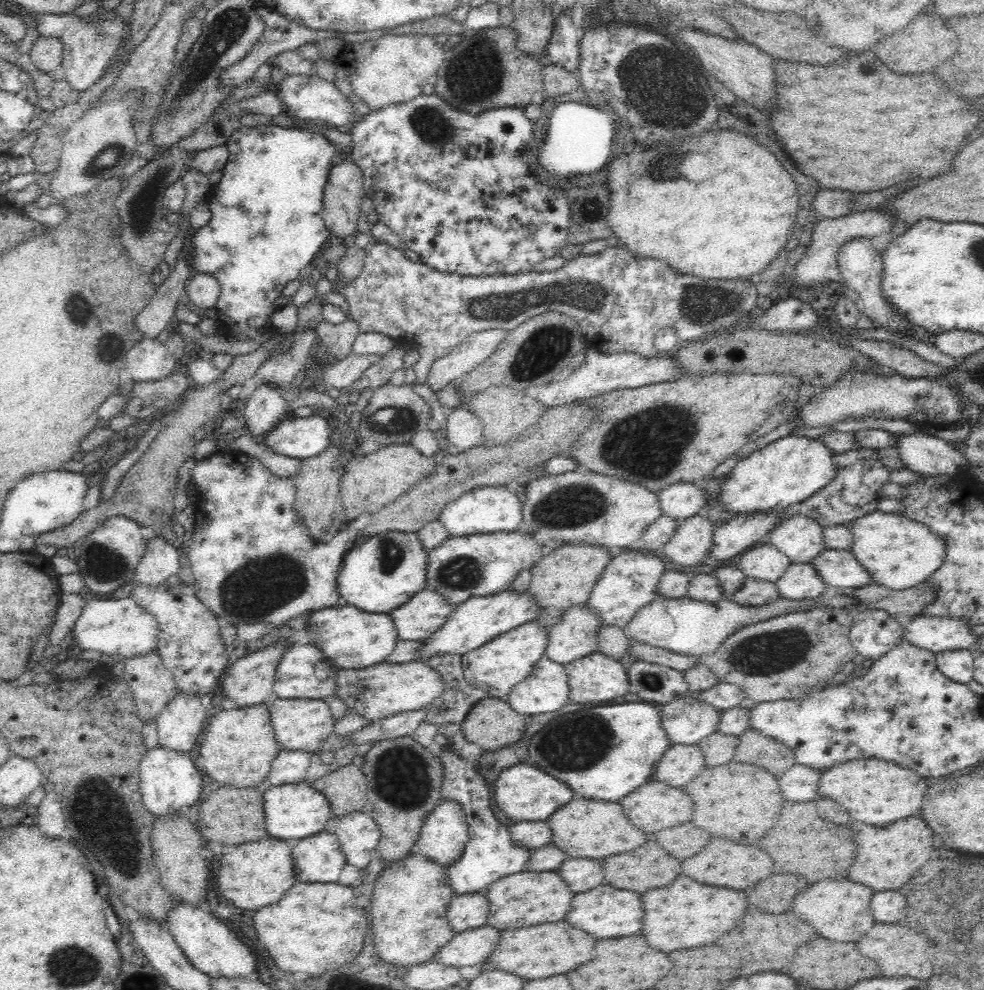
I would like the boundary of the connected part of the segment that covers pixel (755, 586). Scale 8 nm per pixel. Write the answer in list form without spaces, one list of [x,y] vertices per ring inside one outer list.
[[[745,577],[742,586],[730,597],[735,604],[747,607],[759,607],[771,604],[779,598],[776,583]]]

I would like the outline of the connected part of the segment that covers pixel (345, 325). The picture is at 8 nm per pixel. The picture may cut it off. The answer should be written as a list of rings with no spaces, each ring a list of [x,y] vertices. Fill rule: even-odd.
[[[347,318],[342,324],[330,324],[323,319],[314,329],[318,342],[330,353],[331,360],[337,361],[351,353],[352,344],[359,333],[359,324],[352,318]]]

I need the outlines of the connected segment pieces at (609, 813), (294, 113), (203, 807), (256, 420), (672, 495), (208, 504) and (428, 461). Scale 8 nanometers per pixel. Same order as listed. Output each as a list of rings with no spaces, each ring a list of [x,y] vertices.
[[[572,800],[555,810],[547,820],[552,831],[552,843],[564,851],[566,858],[606,858],[642,846],[648,836],[630,824],[618,802],[602,800]]]
[[[316,74],[308,75],[288,75],[279,86],[280,92],[277,97],[281,100],[284,108],[290,115],[301,123],[312,125],[313,123],[325,123],[332,128],[348,129],[357,119],[354,115],[354,107],[334,83],[330,83]]]
[[[224,786],[206,800],[200,801],[198,819],[195,828],[201,836],[206,836],[209,842],[219,844],[244,844],[256,842],[264,836],[269,836],[266,830],[265,814],[263,809],[263,790],[254,790],[254,787],[236,788]]]
[[[267,384],[258,386],[246,401],[243,410],[246,432],[260,441],[266,432],[270,432],[289,416],[287,404],[280,395],[279,388]]]
[[[675,483],[658,494],[662,514],[672,517],[676,522],[682,522],[698,514],[704,506],[708,506],[708,502],[711,502],[702,484]]]
[[[216,450],[209,457],[203,459],[201,462],[197,462],[196,466],[192,468],[190,486],[197,492],[198,499],[196,505],[194,505],[194,535],[190,542],[190,549],[187,556],[190,561],[194,580],[199,589],[196,592],[198,599],[210,612],[216,615],[216,618],[218,618],[222,624],[234,623],[234,625],[238,626],[248,623],[266,623],[266,625],[278,626],[295,618],[298,614],[306,612],[306,610],[317,611],[338,605],[338,599],[341,597],[337,590],[336,578],[341,566],[340,556],[342,556],[342,552],[346,554],[346,552],[350,550],[350,546],[342,546],[342,542],[336,544],[336,546],[326,546],[326,543],[318,542],[310,537],[310,531],[302,525],[302,521],[298,521],[297,510],[294,510],[293,503],[294,500],[296,500],[296,486],[295,484],[290,484],[289,478],[273,476],[257,458],[239,454],[232,450]]]
[[[397,443],[380,447],[368,456],[353,455],[348,457],[342,466],[341,484],[339,485],[339,495],[342,497],[340,505],[347,520],[353,522],[361,514],[373,515],[388,503],[395,502],[400,496],[408,493],[416,484],[419,484],[421,480],[431,476],[435,472],[436,466],[437,458],[423,456],[409,443]]]

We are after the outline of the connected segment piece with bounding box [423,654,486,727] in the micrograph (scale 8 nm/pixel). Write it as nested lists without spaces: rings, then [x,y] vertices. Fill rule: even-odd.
[[[447,654],[426,661],[444,679],[442,694],[428,705],[423,714],[423,720],[436,727],[450,723],[460,725],[470,709],[486,697],[482,689],[468,684],[459,670],[460,658],[457,654]]]

